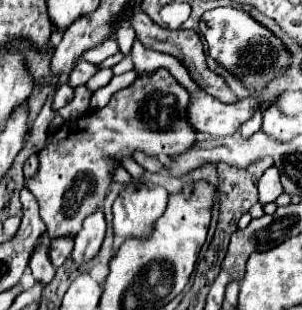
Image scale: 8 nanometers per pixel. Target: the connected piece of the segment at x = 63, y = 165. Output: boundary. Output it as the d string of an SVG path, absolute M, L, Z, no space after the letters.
M156 69L150 77L136 79L130 87L112 95L110 103L76 121L66 121L38 153L38 171L26 179L26 189L40 205L40 217L46 223L50 239L74 237L86 215L98 209L112 185L110 171L116 167L108 157L130 157L134 149L148 155L178 155L190 149L196 133L186 121L188 91L166 71Z

